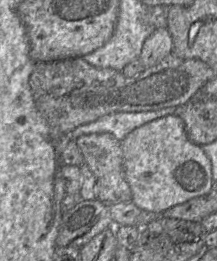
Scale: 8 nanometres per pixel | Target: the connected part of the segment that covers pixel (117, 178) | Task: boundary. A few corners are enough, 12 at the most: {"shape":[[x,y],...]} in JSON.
{"shape":[[110,133],[75,140],[96,179],[96,199],[132,200],[121,141]]}

